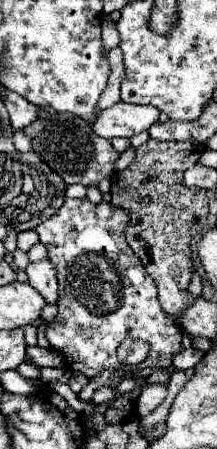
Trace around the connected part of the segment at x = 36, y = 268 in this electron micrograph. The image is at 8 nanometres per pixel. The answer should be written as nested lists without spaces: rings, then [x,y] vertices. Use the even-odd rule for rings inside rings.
[[[49,259],[29,263],[25,273],[29,275],[29,283],[43,293],[47,303],[57,301],[57,277],[55,277],[55,265]]]

